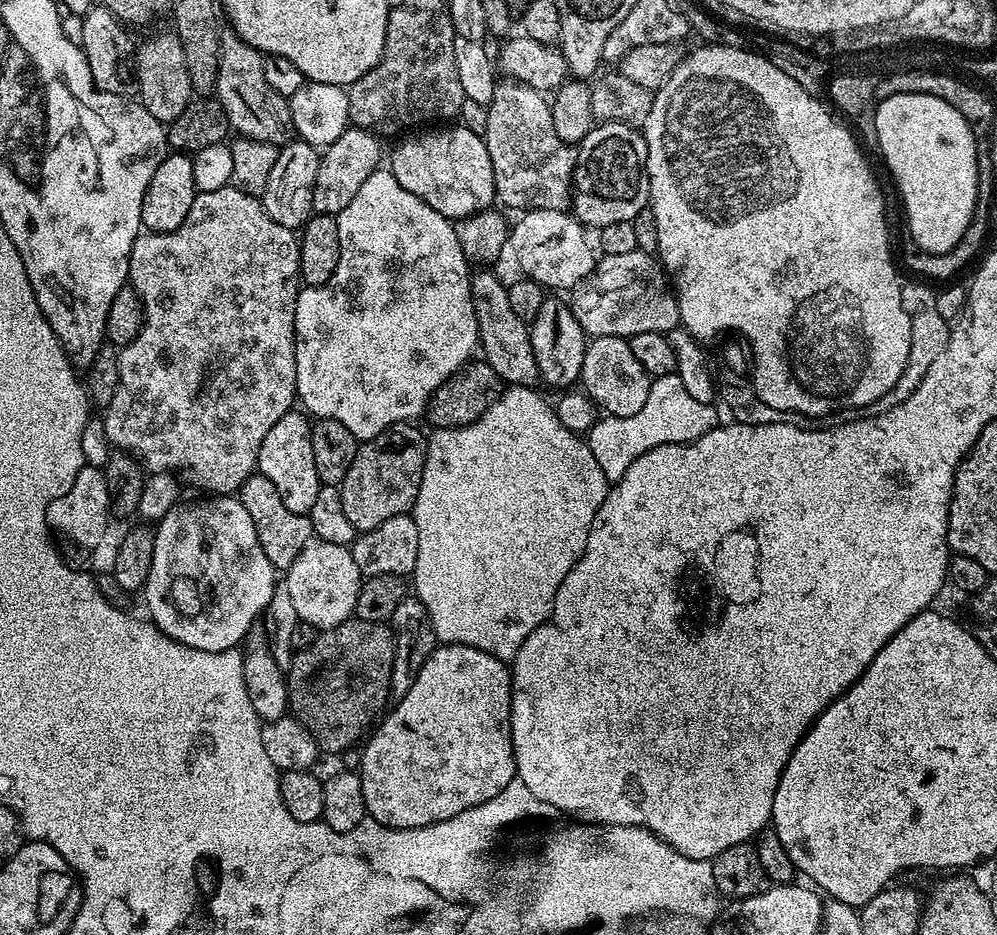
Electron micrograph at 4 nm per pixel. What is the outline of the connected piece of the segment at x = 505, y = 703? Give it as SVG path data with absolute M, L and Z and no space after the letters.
M440 644L434 648L426 658L425 664L418 670L417 678L410 686L410 690L407 690L404 697L397 699L391 708L387 715L375 725L374 731L367 737L368 745L360 752L358 775L362 782L364 810L371 819L377 820L388 828L430 826L439 820L454 818L454 814L462 814L462 810L470 810L470 806L490 802L494 794L502 794L502 790L506 790L506 786L510 786L510 782L517 779L516 759L512 749L512 673L509 665L505 661L494 658L494 654L486 654L486 650L474 650L474 646Z

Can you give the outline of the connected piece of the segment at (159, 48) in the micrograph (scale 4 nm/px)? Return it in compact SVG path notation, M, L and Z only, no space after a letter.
M167 31L160 32L157 36L152 36L149 40L142 41L141 44L139 41L134 52L138 102L146 110L150 110L150 114L154 114L154 118L158 118L161 124L165 126L172 124L174 118L178 118L178 114L182 114L182 110L186 110L186 106L194 98L194 89L190 82L190 70L186 70L186 54L182 54L182 42L176 36L175 31Z

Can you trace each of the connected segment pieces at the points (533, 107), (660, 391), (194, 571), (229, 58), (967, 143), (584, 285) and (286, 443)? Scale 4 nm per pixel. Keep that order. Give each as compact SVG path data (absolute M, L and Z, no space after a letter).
M504 78L497 83L494 96L486 107L488 117L482 137L493 167L495 199L504 203L505 209L567 209L572 191L572 171L576 169L576 148L554 134L549 101L530 86Z
M675 374L657 376L653 379L650 394L647 395L647 401L643 403L642 410L638 411L638 414L630 417L605 415L603 418L597 419L595 426L586 434L590 454L594 454L594 462L598 462L598 466L602 466L602 474L606 474L606 478L610 482L615 482L622 478L622 474L626 474L626 470L630 470L630 462L634 462L639 456L646 454L646 450L654 450L658 446L667 444L688 444L691 440L702 438L702 434L717 427L718 419L716 420L714 409L712 404L698 402L694 399L687 392L686 386L682 386L682 378L678 378Z
M235 495L216 496L215 498L204 498L201 504L177 503L175 508L169 510L155 525L154 531L156 541L154 542L154 558L150 566L148 580L142 589L142 597L148 603L147 615L158 631L164 636L169 636L179 644L190 646L194 650L210 650L211 652L230 652L237 646L245 643L246 637L257 627L256 619L260 615L269 611L272 603L272 596L276 593L278 583L278 569L272 565L270 558L266 558L266 550L258 542L258 530L254 530L254 521L250 519L250 513L246 511L246 506Z
M231 30L221 31L220 34L220 65L218 66L218 74L216 75L216 86L214 89L215 99L219 100L222 110L228 119L229 129L237 137L245 136L251 140L258 142L270 142L277 146L283 146L293 139L296 127L292 121L290 114L290 106L288 105L288 97L278 94L278 90L274 90L274 86L270 86L270 82L264 73L265 57L257 48L250 46L237 36Z
M899 92L893 96L883 97L876 106L876 138L880 152L896 179L896 188L904 199L904 212L908 215L908 232L912 235L915 247L922 252L929 252L933 258L946 254L966 234L970 222L976 215L976 191L980 181L980 166L976 147L978 141L972 128L946 102L929 92L914 94Z
M639 250L630 254L601 255L583 282L571 289L570 307L574 318L589 337L616 335L625 338L651 332L669 333L680 324L669 277L653 253Z
M300 410L287 412L282 414L282 418L278 418L278 422L274 422L266 438L262 438L262 446L256 459L259 475L270 478L283 504L294 514L303 516L314 510L314 501L318 499L318 490L322 486L318 470L314 467L314 446L310 446L311 437L312 424L309 417Z

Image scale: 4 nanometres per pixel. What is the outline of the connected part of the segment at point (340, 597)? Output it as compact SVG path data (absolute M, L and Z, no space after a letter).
M310 539L286 570L285 576L289 601L294 606L297 619L310 622L317 630L323 630L353 617L364 575L347 545Z

